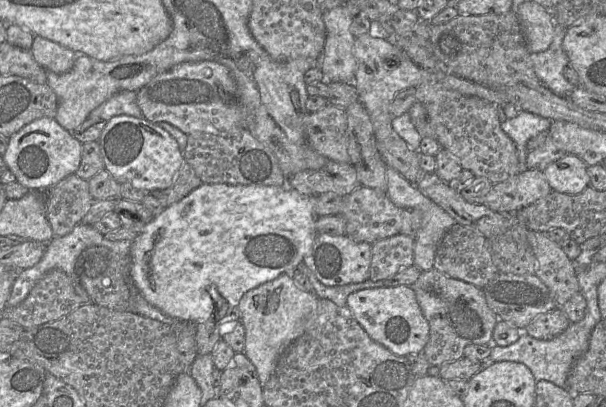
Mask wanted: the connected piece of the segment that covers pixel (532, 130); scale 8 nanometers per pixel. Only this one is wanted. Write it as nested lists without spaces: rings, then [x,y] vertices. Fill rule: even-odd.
[[[519,111],[516,117],[501,123],[502,130],[514,141],[517,147],[519,170],[528,170],[526,159],[527,142],[543,131],[548,131],[552,120],[536,114]]]

